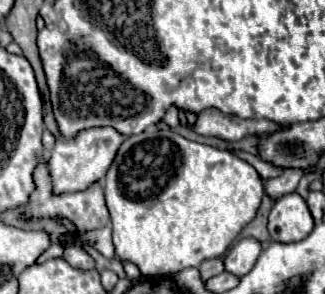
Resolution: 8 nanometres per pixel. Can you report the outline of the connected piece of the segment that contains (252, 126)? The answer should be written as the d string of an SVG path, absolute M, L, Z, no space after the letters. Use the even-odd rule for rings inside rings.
M207 108L199 112L195 124L187 124L191 130L203 136L217 136L223 140L241 140L243 136L257 136L265 132L275 132L277 124L265 118L243 120L233 114L223 114L217 108Z

